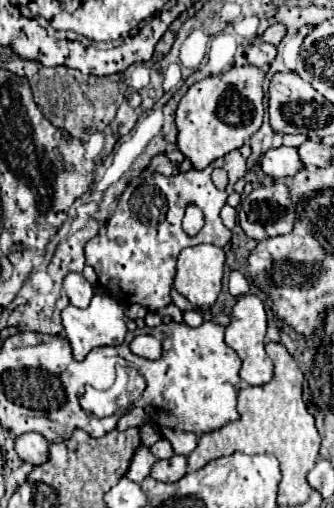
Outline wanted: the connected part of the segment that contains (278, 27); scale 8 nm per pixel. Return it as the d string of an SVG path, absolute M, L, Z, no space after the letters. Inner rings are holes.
M276 23L276 25L272 25L272 27L268 27L268 29L264 31L262 39L268 41L268 43L272 43L272 45L280 45L280 41L284 39L284 35L286 35L286 25Z

